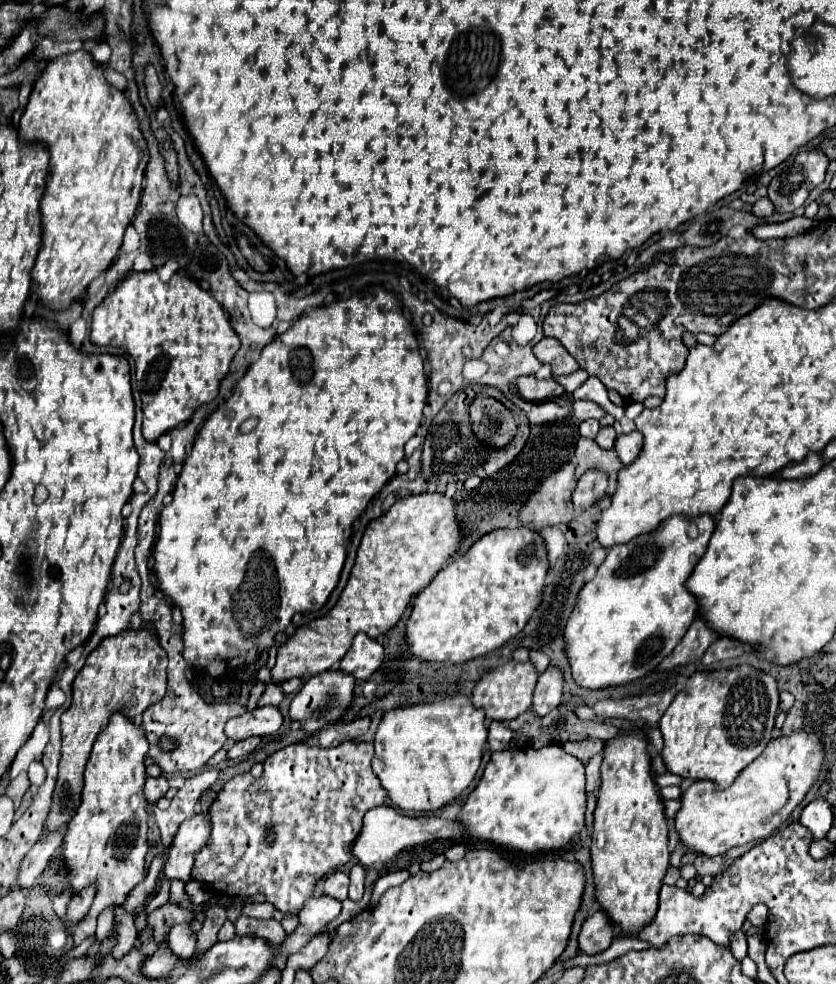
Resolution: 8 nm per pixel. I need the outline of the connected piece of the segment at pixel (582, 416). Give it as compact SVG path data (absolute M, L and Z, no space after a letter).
M575 400L573 404L573 414L579 418L579 420L587 420L587 418L595 418L595 420L601 420L605 416L605 410L591 402L591 400Z

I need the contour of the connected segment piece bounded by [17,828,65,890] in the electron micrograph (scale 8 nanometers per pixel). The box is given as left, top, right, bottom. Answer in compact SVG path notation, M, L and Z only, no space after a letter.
M65 828L51 832L47 836L41 836L39 842L29 850L29 854L23 858L21 868L19 868L19 878L17 878L17 888L21 890L29 890L35 886L37 878L41 876L41 872L45 870L45 866L49 864L49 858L55 854L55 850L61 846Z

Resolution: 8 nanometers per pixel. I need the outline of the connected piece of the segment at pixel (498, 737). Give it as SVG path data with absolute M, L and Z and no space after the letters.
M491 722L489 724L489 736L487 736L487 744L489 744L489 750L491 752L501 752L501 750L507 750L507 746L509 746L509 742L511 742L511 738L513 738L515 734L509 730L509 728L505 728L501 722Z

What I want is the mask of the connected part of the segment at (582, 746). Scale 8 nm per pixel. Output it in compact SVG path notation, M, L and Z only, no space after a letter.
M585 738L581 742L565 742L565 750L571 752L575 758L579 758L583 764L587 764L591 760L591 756L595 756L597 752L603 750L603 740L599 738Z

